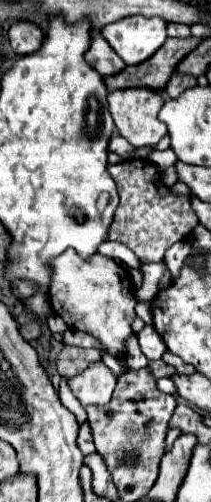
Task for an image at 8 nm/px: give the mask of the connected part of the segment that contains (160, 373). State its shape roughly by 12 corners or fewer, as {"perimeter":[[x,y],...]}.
{"perimeter":[[151,361],[149,369],[155,379],[177,373],[165,361]]}

